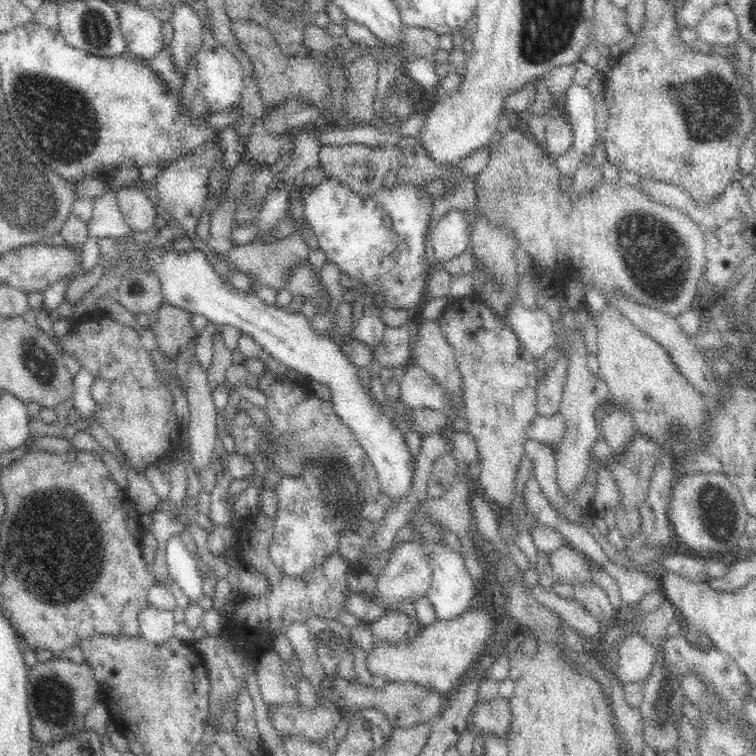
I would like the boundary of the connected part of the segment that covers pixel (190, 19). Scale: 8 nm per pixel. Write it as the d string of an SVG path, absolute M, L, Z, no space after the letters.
M176 2L169 23L174 29L171 42L174 65L178 71L184 73L189 56L202 43L202 17L186 2Z

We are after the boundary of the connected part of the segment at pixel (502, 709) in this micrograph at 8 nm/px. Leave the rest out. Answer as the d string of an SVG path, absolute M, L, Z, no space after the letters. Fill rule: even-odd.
M498 694L490 700L476 701L471 710L471 722L469 724L476 733L492 732L500 736L507 733L511 712L507 699Z

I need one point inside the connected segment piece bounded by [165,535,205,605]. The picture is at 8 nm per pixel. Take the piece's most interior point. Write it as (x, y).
(182, 567)

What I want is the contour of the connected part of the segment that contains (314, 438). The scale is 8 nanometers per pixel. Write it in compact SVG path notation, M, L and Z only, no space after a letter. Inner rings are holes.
M264 370L256 377L256 390L262 392L266 399L264 408L260 408L266 415L266 428L256 426L252 416L246 408L238 407L234 412L234 418L230 420L226 434L234 442L234 454L240 458L254 458L256 454L263 457L263 462L268 469L274 469L281 479L294 477L300 474L303 462L306 459L331 459L340 457L351 466L353 476L361 483L364 500L370 500L380 494L380 486L376 479L374 466L368 460L367 454L356 442L350 429L340 423L334 407L329 401L321 401L315 396L311 382L307 385L288 383L286 379L279 378L272 370ZM267 442L270 452L262 452L262 444Z

